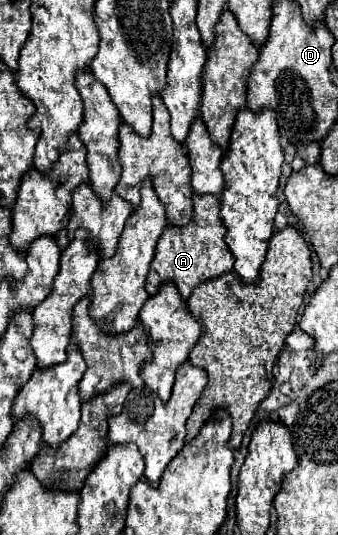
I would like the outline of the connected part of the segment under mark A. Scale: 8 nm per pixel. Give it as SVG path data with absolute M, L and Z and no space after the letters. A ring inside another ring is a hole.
M195 194L193 210L195 210L193 220L185 228L167 226L161 240L157 242L155 258L151 262L151 270L149 270L147 284L145 284L145 290L149 296L155 296L157 290L161 288L161 284L173 282L177 286L183 302L187 302L187 298L191 296L195 286L199 286L205 280L219 278L233 270L235 258L225 244L227 228L219 216L219 210L221 210L219 198L211 198L211 194L207 194L207 196Z

